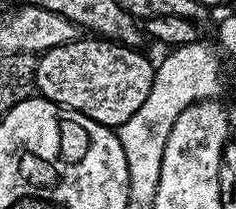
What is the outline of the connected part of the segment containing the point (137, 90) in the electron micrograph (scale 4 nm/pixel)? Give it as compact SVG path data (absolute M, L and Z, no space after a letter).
M79 39L52 47L38 57L34 83L37 92L65 109L75 109L101 125L117 127L133 121L152 91L155 62L137 48L105 39Z

